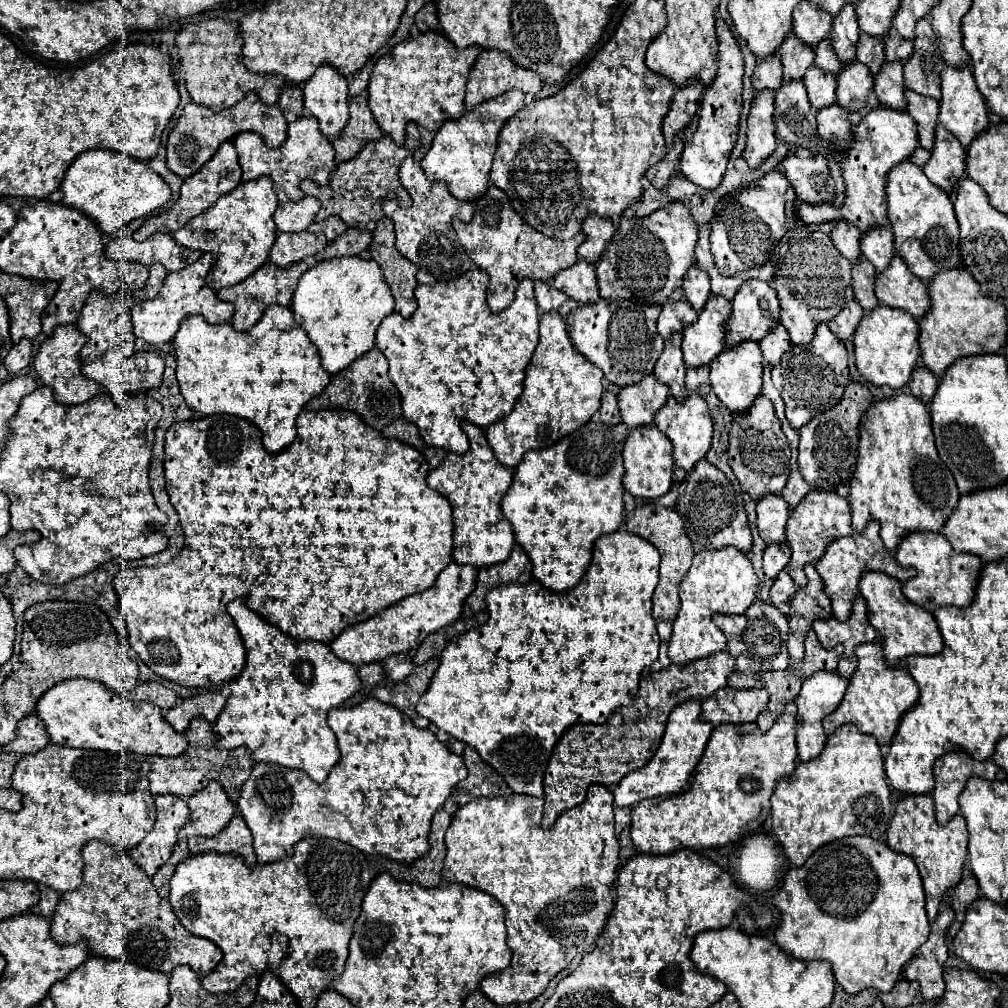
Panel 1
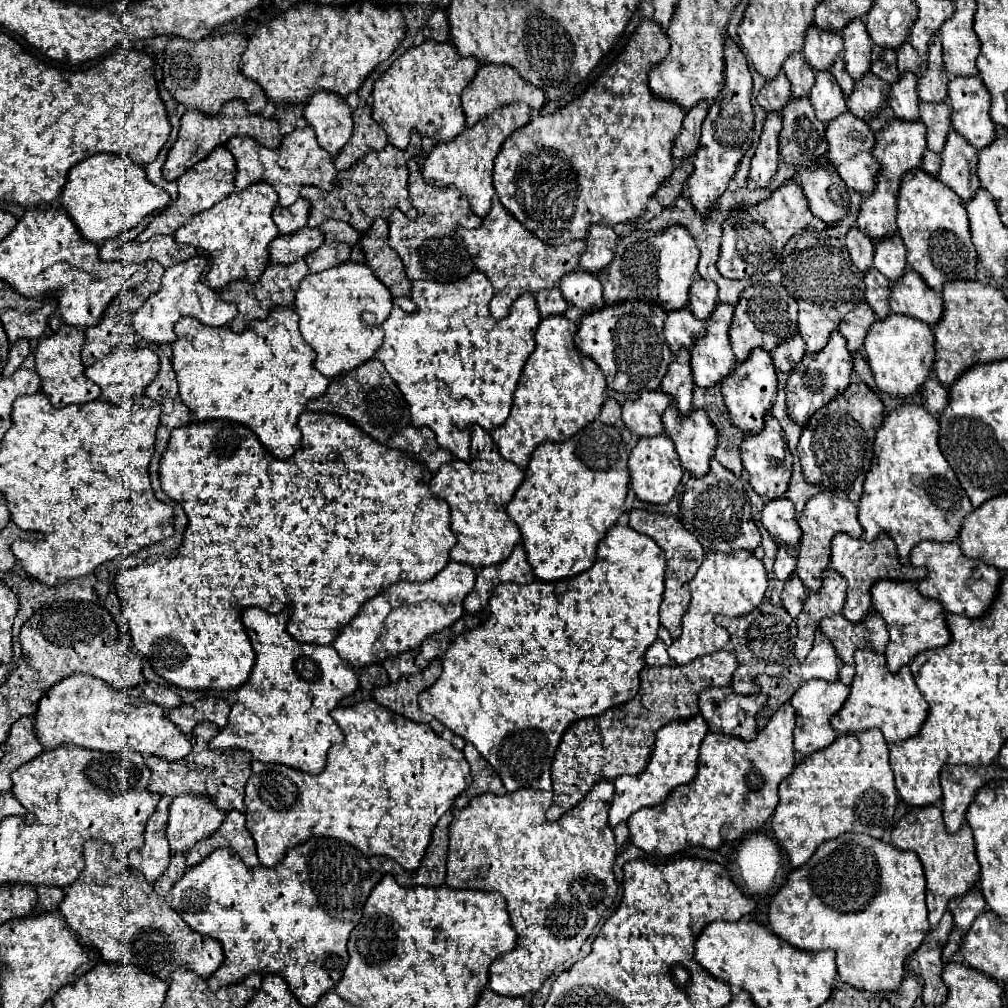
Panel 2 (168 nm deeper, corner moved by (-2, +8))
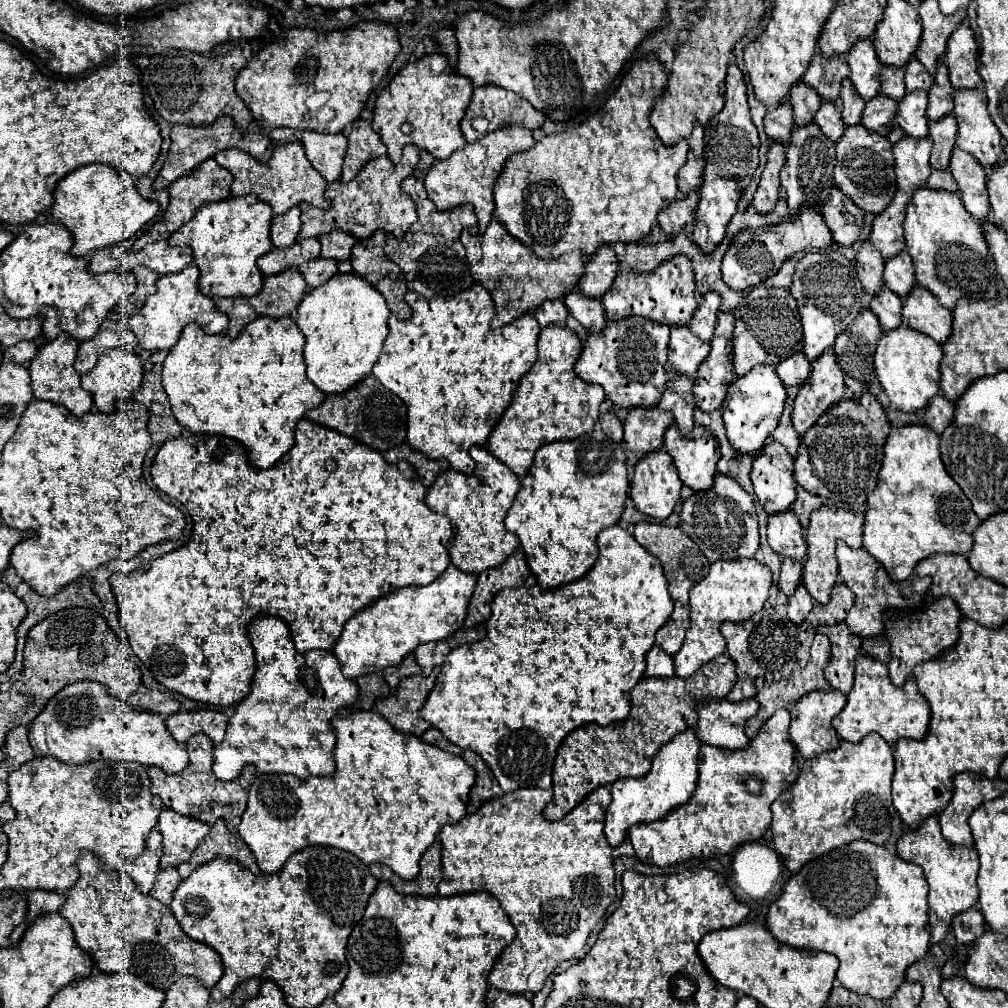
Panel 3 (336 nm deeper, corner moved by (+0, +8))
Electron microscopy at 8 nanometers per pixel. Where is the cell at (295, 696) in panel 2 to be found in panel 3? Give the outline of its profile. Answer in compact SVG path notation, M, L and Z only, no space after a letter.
M262 615L250 625L250 641L256 655L256 673L252 679L250 695L240 701L228 723L224 741L214 747L212 771L222 781L232 781L240 775L242 767L254 765L256 773L292 773L300 779L312 775L334 775L334 745L336 733L330 725L338 709L348 707L358 697L358 687L352 679L344 679L340 673L338 659L330 651L308 651L298 653L294 649L290 629L282 619Z

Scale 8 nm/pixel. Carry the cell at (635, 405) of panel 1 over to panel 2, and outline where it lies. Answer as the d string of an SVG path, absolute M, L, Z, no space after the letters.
M662 389L630 393L628 401L622 405L622 421L634 437L660 435L664 433L662 413L670 403L670 395Z

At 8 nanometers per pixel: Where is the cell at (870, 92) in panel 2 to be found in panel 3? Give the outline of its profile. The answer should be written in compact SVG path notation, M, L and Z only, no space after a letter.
M886 95L874 97L870 103L866 103L864 115L862 115L862 125L870 131L876 131L880 135L888 135L890 129L894 127L894 115L896 115L898 103L888 99Z

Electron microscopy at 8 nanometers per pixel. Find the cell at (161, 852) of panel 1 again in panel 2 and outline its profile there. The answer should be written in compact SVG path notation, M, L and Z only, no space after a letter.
M162 797L156 813L146 823L146 843L140 849L134 849L128 855L128 865L140 871L150 883L154 883L170 863L170 847L166 839L166 823L168 823L168 807L172 797Z

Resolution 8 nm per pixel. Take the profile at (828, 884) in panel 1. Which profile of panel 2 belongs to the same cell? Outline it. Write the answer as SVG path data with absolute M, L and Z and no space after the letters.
M842 833L822 843L810 861L788 875L786 885L772 897L772 931L786 943L804 951L832 949L838 959L838 975L844 983L866 991L894 991L904 977L904 961L930 931L924 901L924 871L918 855L894 849L870 835Z

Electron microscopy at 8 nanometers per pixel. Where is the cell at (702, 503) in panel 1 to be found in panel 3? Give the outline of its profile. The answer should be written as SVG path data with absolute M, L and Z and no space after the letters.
M718 473L714 487L708 491L694 493L688 501L682 503L680 511L680 529L700 547L700 551L710 561L732 561L742 557L754 557L760 547L758 539L758 519L752 497L728 475Z

